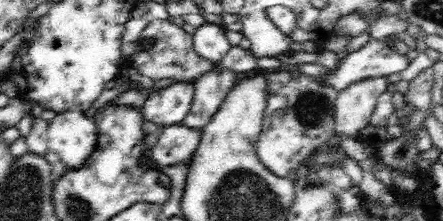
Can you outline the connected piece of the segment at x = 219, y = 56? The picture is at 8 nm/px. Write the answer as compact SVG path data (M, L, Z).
M202 20L202 25L194 31L194 50L212 63L220 62L231 49L226 33L220 25Z

